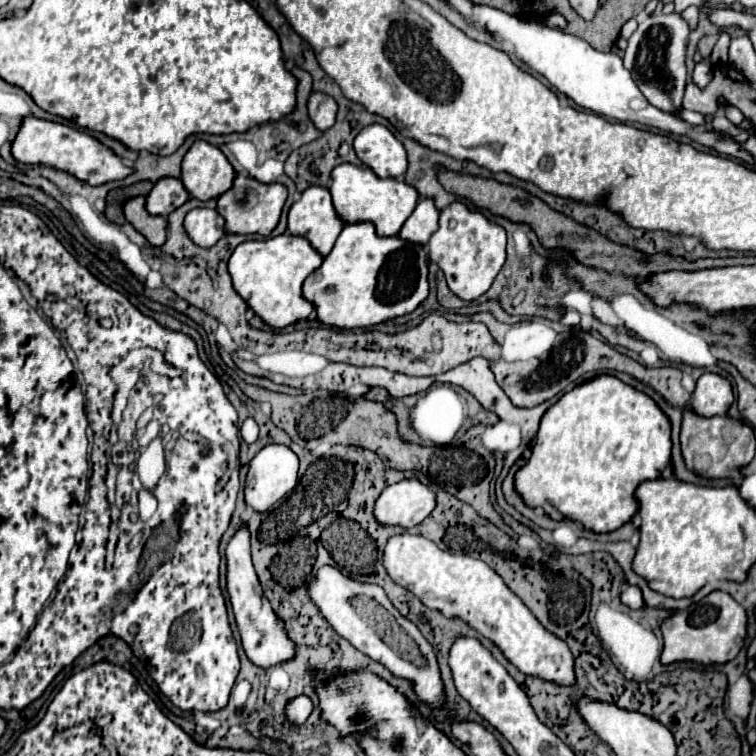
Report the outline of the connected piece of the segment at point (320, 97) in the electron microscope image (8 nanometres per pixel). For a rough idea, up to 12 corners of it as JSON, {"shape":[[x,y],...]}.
{"shape":[[323,92],[309,98],[309,118],[319,130],[335,124],[337,102]]}

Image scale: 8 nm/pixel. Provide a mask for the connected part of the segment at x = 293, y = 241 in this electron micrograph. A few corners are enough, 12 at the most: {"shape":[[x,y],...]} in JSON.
{"shape":[[303,236],[235,248],[239,296],[273,328],[309,318],[323,256]]}

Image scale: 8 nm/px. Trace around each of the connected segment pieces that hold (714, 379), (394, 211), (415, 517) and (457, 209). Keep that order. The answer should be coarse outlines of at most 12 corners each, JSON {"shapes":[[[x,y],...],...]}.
{"shapes":[[[703,374],[691,394],[699,416],[725,416],[733,386]],[[339,164],[331,196],[347,224],[399,234],[417,206],[405,180]],[[417,478],[383,490],[381,524],[413,528],[433,512],[435,492]],[[461,202],[441,210],[429,258],[461,300],[505,264],[505,228]]]}

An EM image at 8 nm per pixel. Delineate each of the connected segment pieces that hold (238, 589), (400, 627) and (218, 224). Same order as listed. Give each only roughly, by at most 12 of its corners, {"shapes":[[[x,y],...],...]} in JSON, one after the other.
{"shapes":[[[243,520],[225,548],[227,594],[249,660],[271,668],[293,642],[253,570]],[[321,566],[307,594],[337,634],[445,718],[435,652],[381,586]],[[211,208],[185,216],[189,238],[201,248],[227,234],[223,216]]]}

